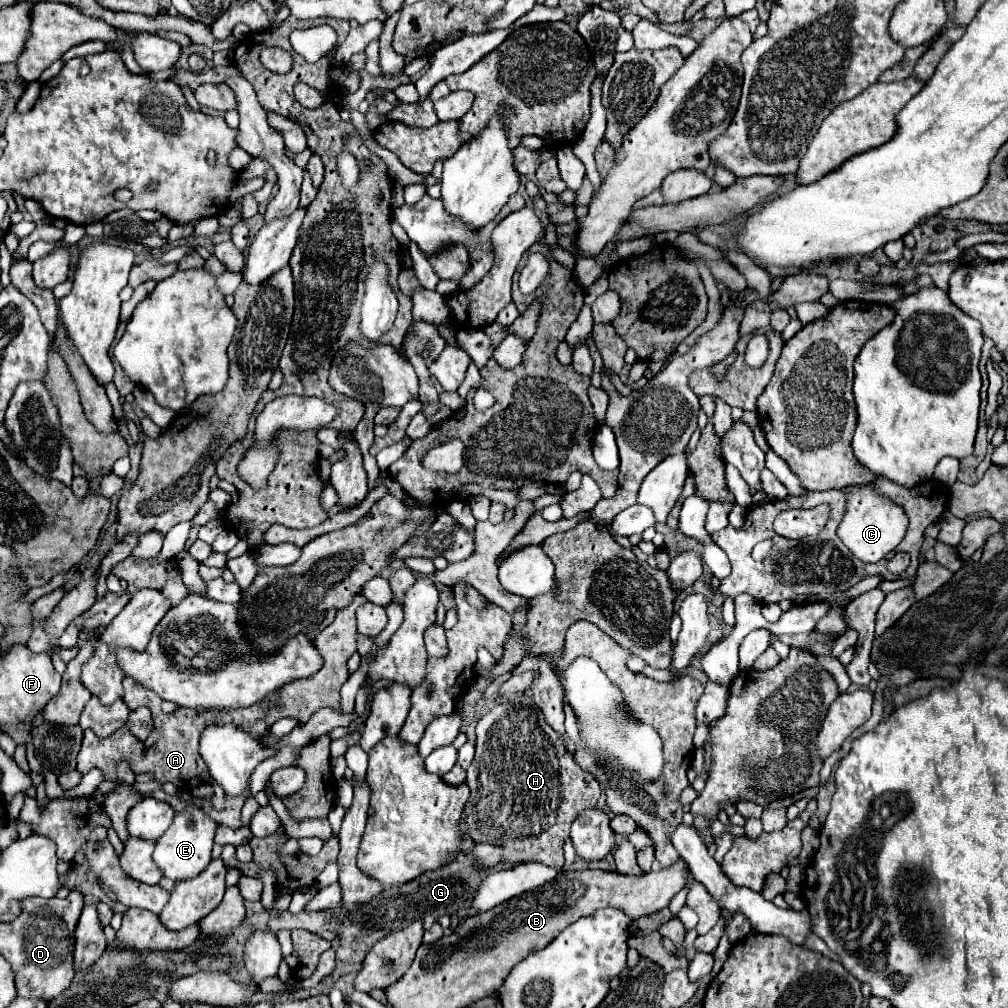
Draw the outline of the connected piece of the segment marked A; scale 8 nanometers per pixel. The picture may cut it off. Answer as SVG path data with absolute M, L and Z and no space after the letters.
M132 677L124 679L124 703L128 705L146 705L152 711L152 719L154 719L154 731L150 733L150 737L142 743L138 741L126 727L122 727L120 731L112 733L106 739L96 739L96 735L92 735L92 731L84 731L84 739L82 739L82 747L78 753L78 763L76 763L76 771L80 775L86 775L90 769L100 769L106 781L116 781L120 783L118 775L116 775L116 765L120 761L128 761L130 769L134 775L138 773L154 773L156 781L160 783L174 783L176 787L188 787L188 785L204 785L210 783L210 773L206 763L200 759L198 753L198 735L204 729L206 721L218 721L218 723L228 723L232 721L228 715L224 713L196 713L191 708L178 708L174 713L164 713L160 709L160 697L146 689L144 685L140 685L138 681L134 681Z

